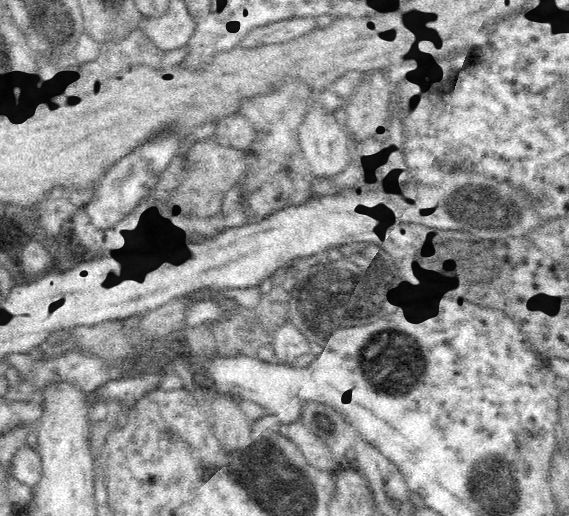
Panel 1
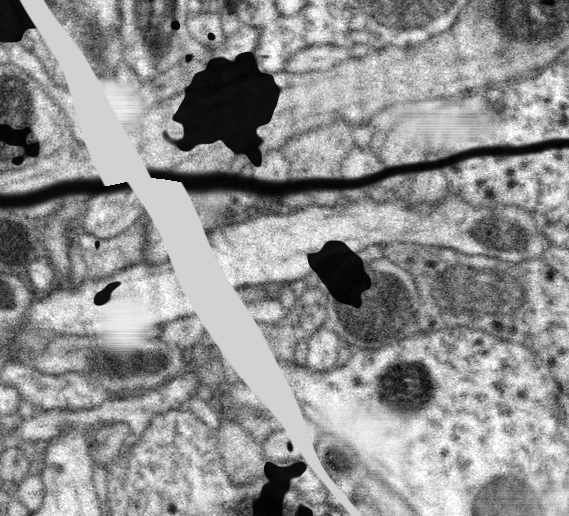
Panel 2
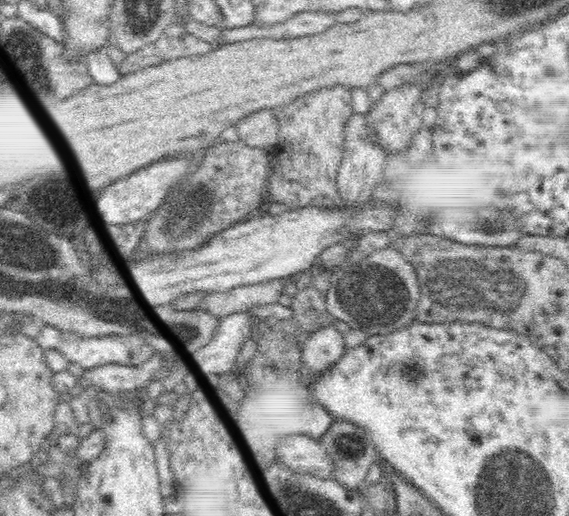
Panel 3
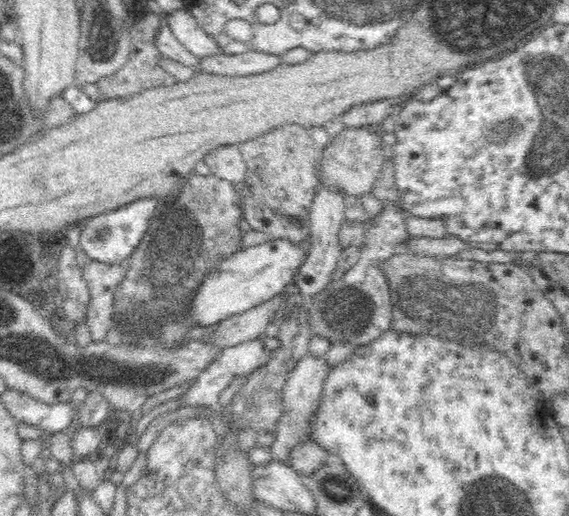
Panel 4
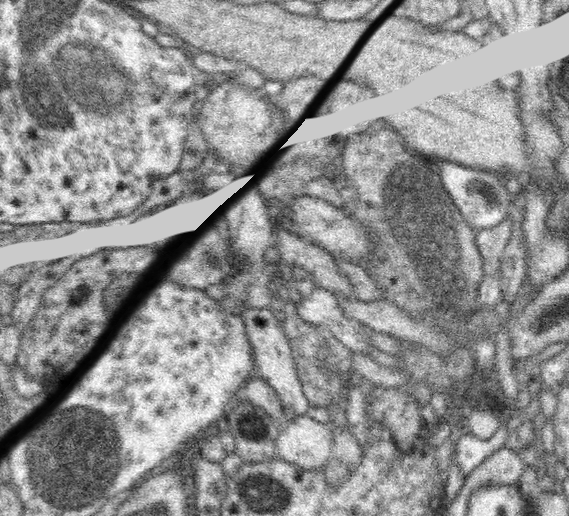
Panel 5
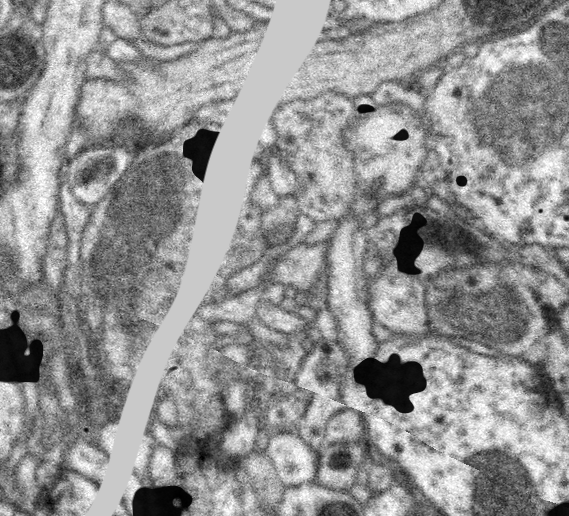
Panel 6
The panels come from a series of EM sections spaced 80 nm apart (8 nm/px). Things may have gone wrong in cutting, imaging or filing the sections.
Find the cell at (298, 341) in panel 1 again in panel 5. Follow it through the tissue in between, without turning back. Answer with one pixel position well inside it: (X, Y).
(273, 362)

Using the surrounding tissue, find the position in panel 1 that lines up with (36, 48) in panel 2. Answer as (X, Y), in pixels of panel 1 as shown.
(15, 8)

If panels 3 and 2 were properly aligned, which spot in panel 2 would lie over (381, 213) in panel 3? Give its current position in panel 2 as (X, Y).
(384, 223)

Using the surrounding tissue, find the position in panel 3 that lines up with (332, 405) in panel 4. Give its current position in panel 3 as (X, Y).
(352, 376)

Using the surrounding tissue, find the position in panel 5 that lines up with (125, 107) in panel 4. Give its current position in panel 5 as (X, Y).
(440, 32)

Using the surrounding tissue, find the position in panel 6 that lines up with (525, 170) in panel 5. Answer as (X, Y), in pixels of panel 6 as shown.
(60, 141)

